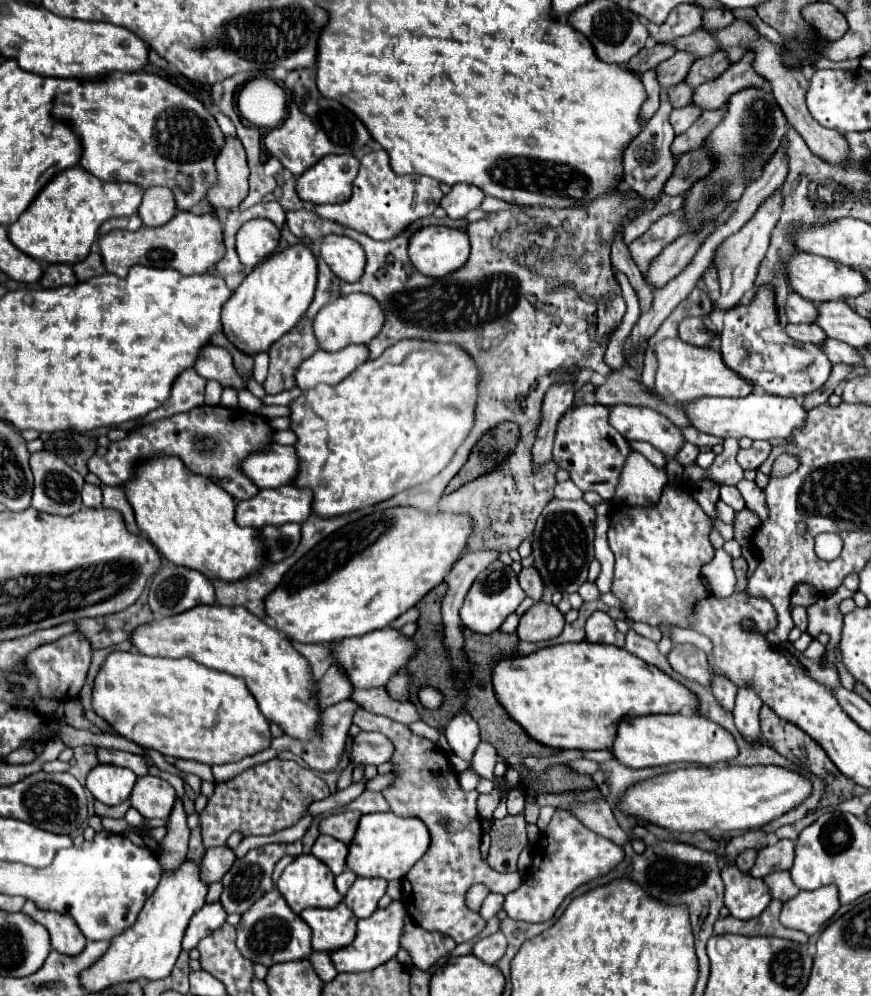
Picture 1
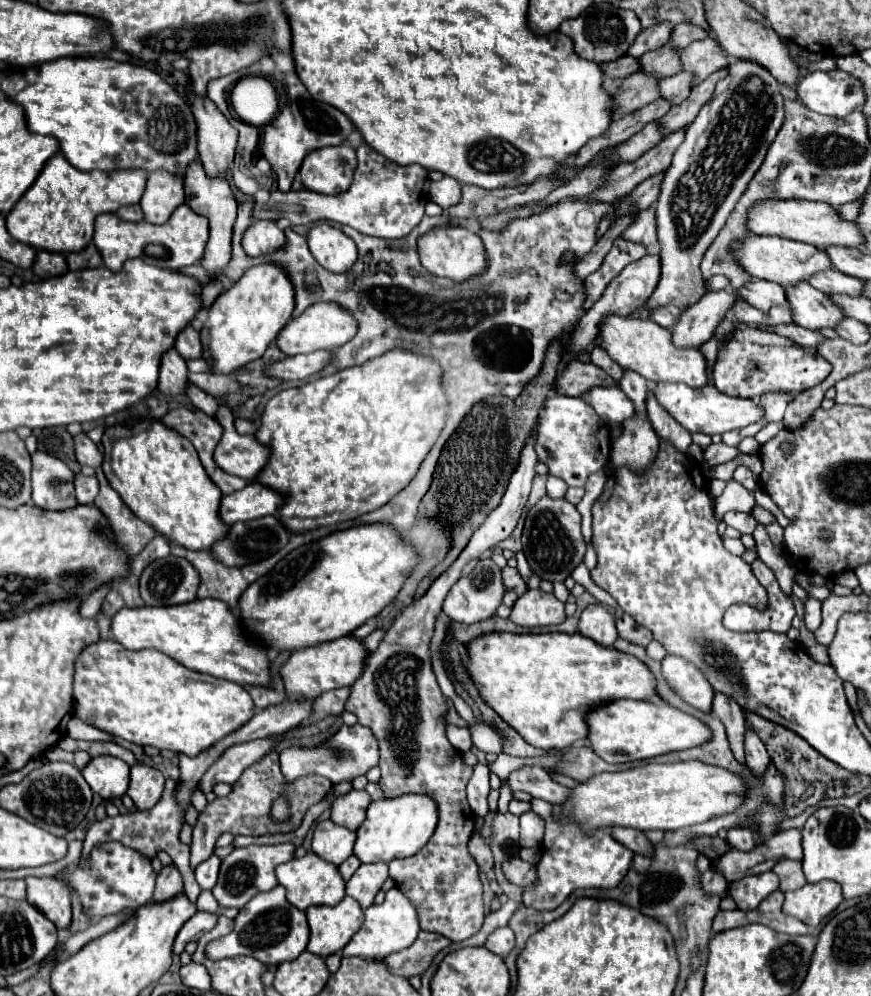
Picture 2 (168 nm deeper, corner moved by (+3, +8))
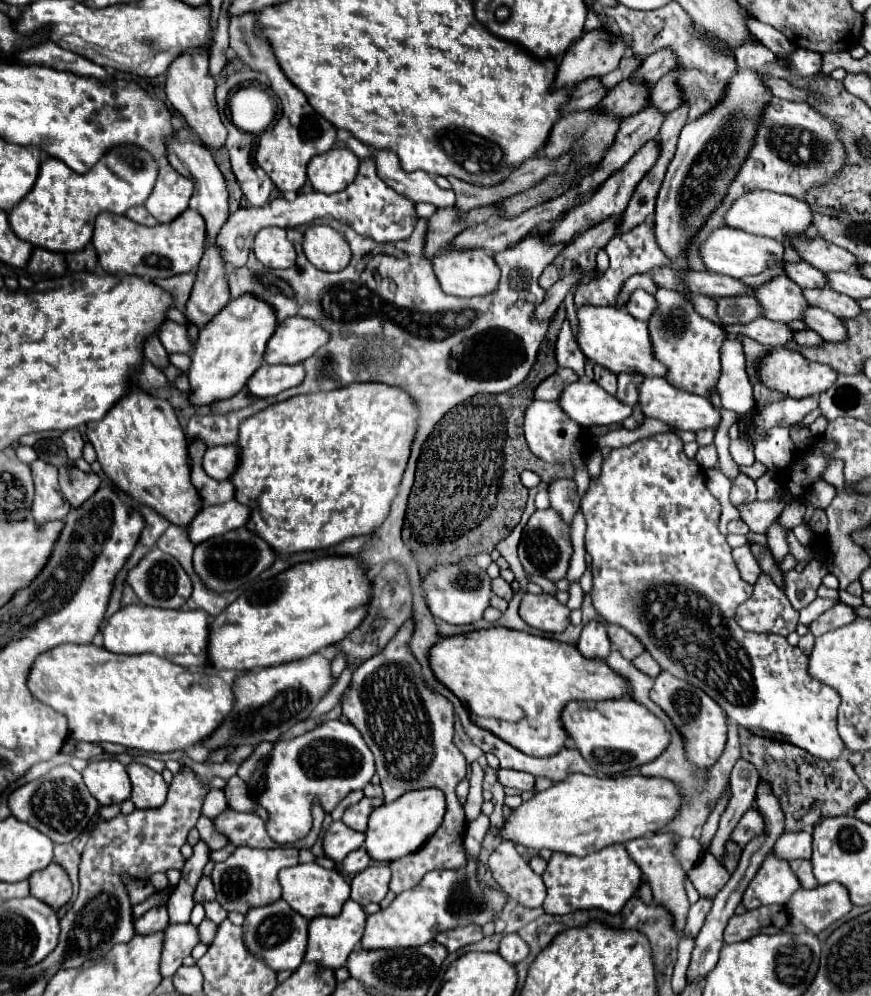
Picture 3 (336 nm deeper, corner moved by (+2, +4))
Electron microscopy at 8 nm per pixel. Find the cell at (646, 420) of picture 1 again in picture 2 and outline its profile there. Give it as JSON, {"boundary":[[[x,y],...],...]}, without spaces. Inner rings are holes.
{"boundary":[[[594,387],[584,399],[596,409],[598,417],[604,423],[624,423],[636,415],[634,403],[626,399],[626,393],[620,387]]]}

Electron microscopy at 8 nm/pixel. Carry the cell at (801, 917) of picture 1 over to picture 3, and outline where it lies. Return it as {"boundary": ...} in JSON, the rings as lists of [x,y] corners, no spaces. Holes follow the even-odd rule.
{"boundary":[[[841,883],[819,885],[815,889],[799,889],[789,901],[791,915],[815,935],[845,917],[851,907],[853,905],[849,901],[847,889]]]}

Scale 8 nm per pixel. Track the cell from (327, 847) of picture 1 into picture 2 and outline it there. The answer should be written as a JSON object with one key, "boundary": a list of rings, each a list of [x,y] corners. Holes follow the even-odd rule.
{"boundary":[[[320,821],[314,829],[312,851],[326,859],[332,865],[340,865],[352,855],[352,847],[356,841],[356,833],[334,825],[332,821]]]}

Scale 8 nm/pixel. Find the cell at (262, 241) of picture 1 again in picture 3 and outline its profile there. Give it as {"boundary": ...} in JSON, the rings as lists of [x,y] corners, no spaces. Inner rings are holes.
{"boundary":[[[267,227],[259,231],[259,235],[255,235],[253,251],[269,269],[287,269],[295,263],[295,247],[281,227]]]}

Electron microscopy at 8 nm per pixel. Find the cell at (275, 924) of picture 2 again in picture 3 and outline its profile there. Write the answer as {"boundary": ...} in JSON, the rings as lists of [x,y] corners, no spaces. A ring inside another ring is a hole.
{"boundary":[[[279,899],[277,903],[249,909],[243,923],[243,941],[247,951],[259,957],[263,963],[267,963],[273,971],[285,971],[285,969],[295,971],[305,957],[307,925],[309,925],[307,919],[303,919],[283,899]]]}

